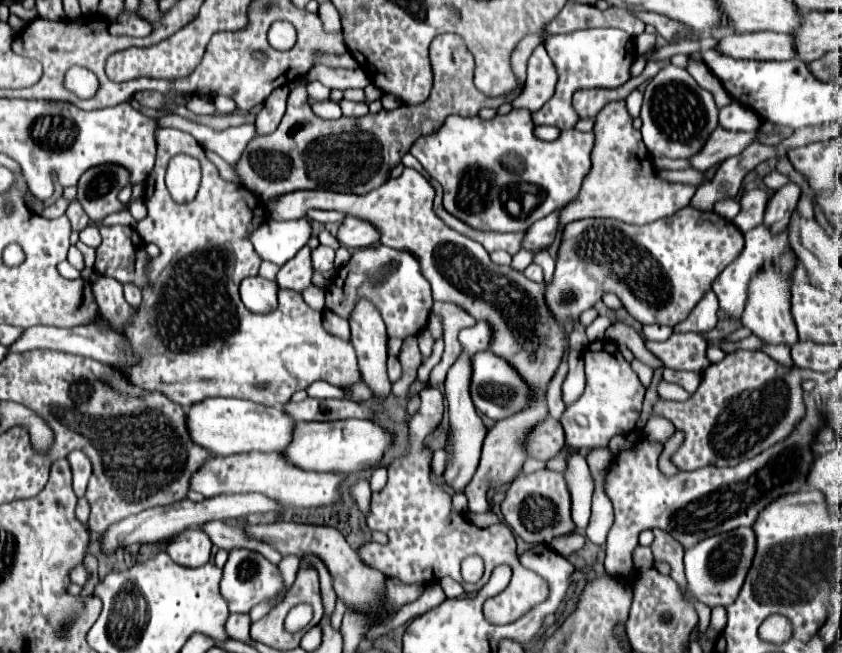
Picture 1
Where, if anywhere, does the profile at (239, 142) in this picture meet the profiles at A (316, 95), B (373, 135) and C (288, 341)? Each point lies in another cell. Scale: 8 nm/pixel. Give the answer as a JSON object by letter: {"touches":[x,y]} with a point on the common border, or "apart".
{"A":"apart","B":{"touches":[244,149]},"C":{"touches":[186,132]}}

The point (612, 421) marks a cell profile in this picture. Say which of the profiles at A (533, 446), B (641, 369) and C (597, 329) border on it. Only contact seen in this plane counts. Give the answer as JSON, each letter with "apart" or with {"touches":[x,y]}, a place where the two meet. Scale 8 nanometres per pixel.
{"A":{"touches":[564,437]},"B":{"touches":[637,375]},"C":{"touches":[596,340]}}

